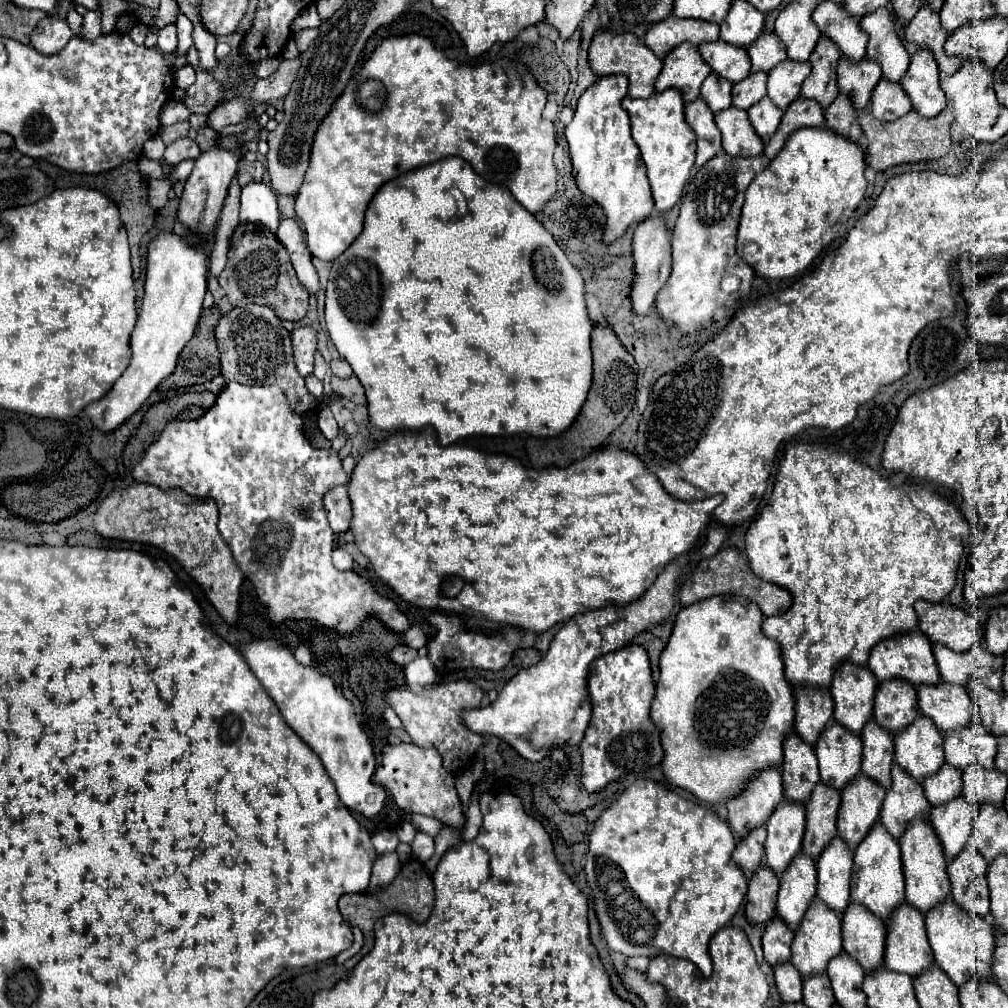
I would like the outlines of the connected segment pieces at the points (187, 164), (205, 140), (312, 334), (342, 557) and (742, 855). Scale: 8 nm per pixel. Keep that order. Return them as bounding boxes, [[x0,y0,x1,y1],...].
[[172,160,194,182],[196,128,218,152],[292,326,316,376],[334,548,354,570],[732,826,766,878]]

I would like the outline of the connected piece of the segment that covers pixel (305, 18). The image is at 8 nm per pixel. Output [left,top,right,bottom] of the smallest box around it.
[291,4,322,34]

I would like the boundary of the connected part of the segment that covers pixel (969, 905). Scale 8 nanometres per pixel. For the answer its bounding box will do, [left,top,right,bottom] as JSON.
[948,846,990,916]

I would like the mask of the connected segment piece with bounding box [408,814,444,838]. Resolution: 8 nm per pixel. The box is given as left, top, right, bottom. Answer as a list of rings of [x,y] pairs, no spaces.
[[[412,814],[410,816],[410,820],[408,820],[418,832],[424,832],[424,834],[430,834],[432,838],[444,828],[440,822],[436,822],[434,818],[426,818],[426,816],[422,816],[422,814]]]

